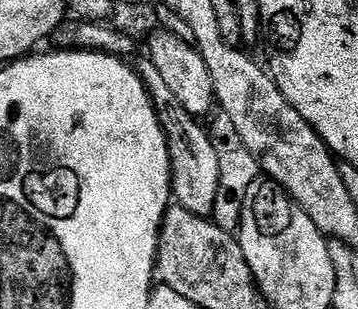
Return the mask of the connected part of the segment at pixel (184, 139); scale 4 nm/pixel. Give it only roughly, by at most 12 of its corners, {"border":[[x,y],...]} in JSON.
{"border":[[158,67],[138,72],[166,135],[175,204],[211,218],[220,190],[209,130]]}

